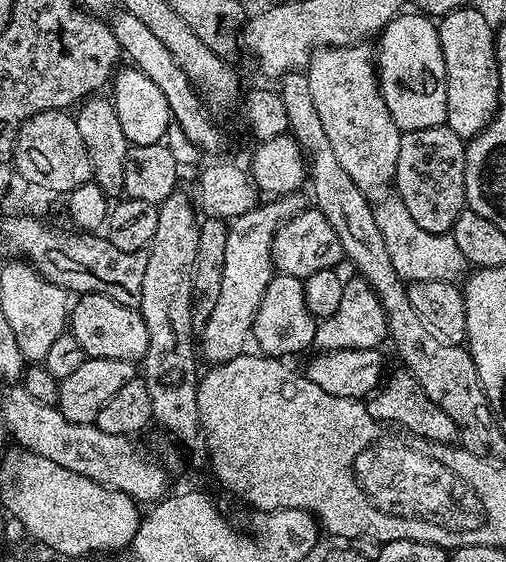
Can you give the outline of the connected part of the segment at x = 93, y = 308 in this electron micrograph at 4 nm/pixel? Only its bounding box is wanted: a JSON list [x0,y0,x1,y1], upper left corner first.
[67,294,147,363]

